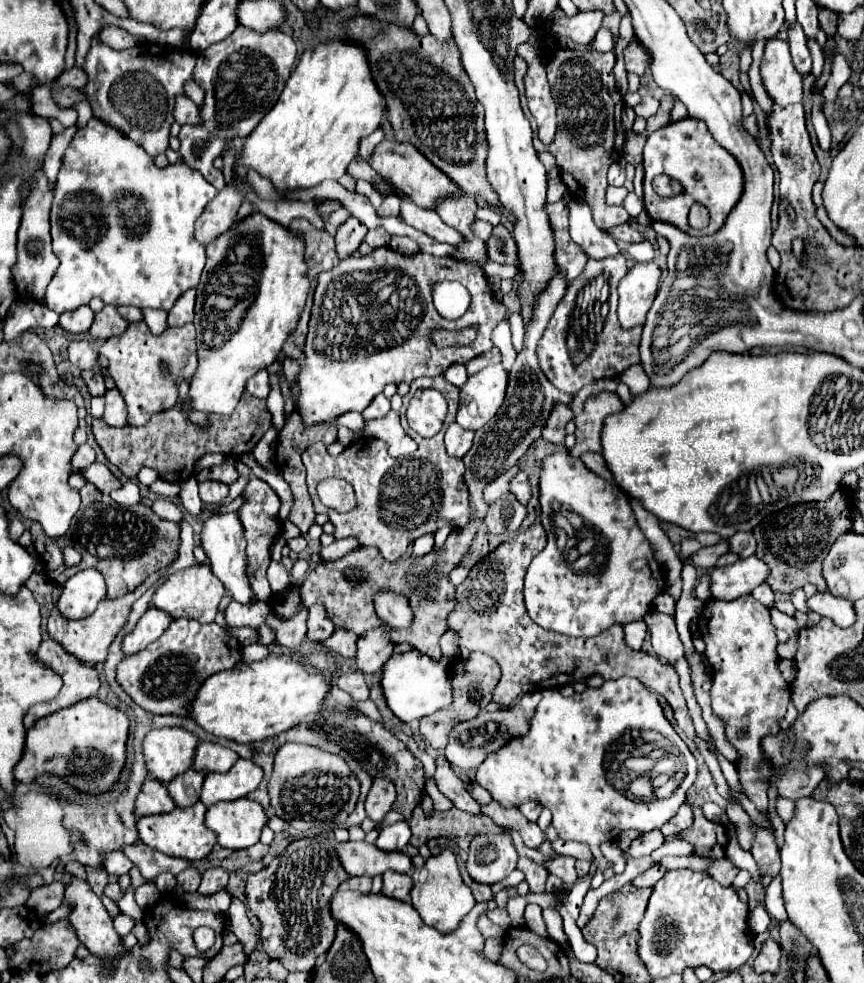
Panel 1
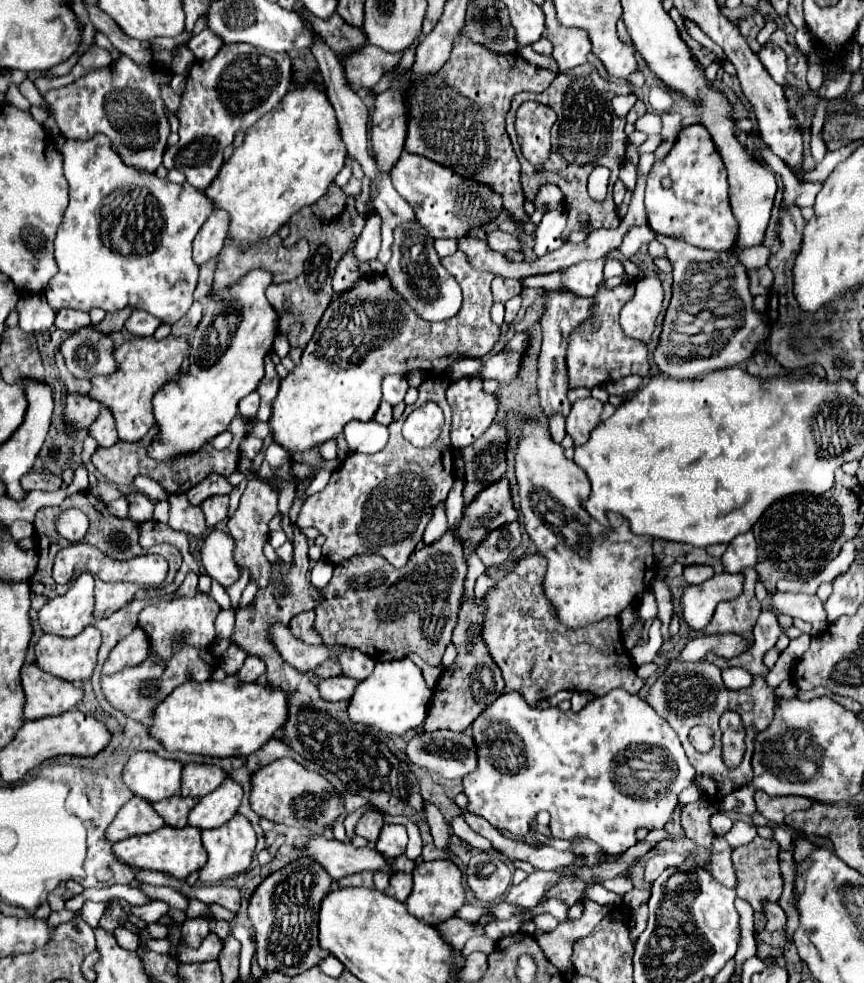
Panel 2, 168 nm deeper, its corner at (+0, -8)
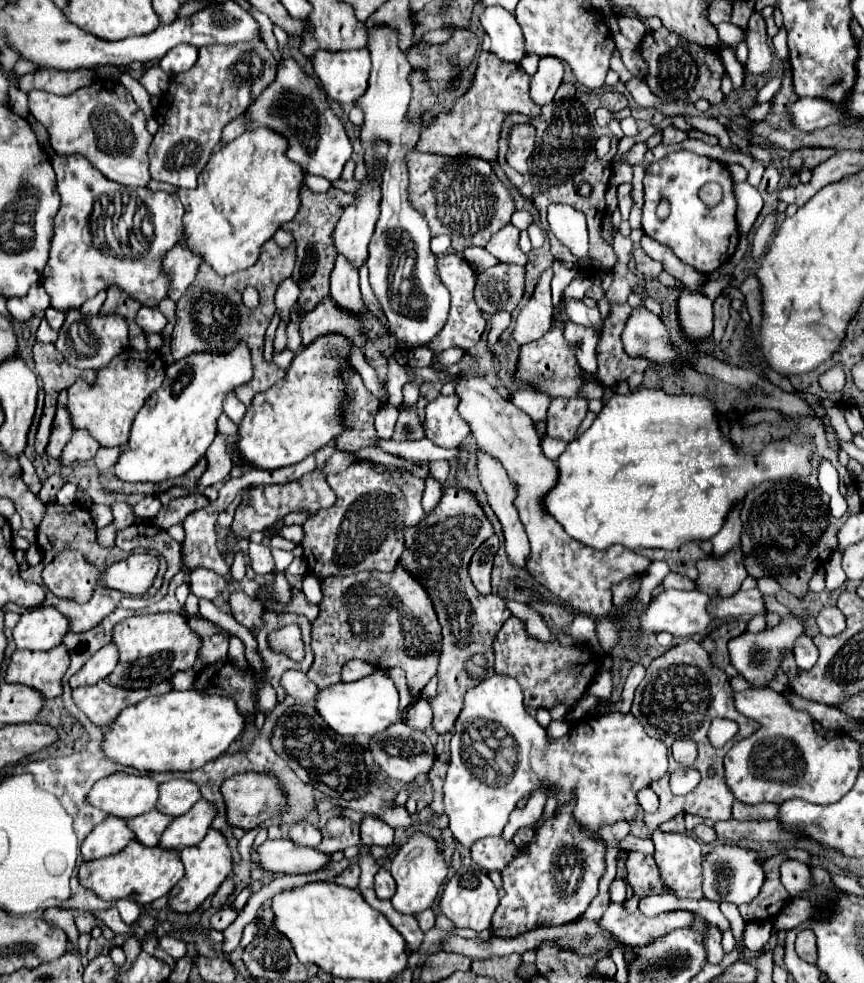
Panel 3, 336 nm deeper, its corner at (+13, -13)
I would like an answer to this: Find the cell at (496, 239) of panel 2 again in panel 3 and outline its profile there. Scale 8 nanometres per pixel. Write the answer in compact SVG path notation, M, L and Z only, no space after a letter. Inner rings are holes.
M513 224L503 226L485 246L493 256L499 258L499 262L509 262L509 264L527 264L527 256L519 248L519 230Z

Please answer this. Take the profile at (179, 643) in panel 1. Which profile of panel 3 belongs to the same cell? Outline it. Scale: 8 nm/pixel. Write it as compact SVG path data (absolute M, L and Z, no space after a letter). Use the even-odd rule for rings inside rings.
M107 680L97 682L93 686L81 686L73 690L73 702L75 706L95 724L95 726L111 726L115 722L115 716L131 704L137 704L139 700L155 694L165 694L173 686L169 682L161 682L155 688L139 690L139 692L127 692L125 688L111 688Z

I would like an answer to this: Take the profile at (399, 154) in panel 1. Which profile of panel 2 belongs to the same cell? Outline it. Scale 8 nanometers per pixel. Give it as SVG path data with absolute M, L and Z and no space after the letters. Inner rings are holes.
M402 151L390 175L394 189L414 207L418 223L434 239L458 239L460 235L470 233L472 227L492 221L502 211L502 199L494 191L480 187L480 183L460 179L460 175L448 171L448 167L440 167L430 159L408 151Z

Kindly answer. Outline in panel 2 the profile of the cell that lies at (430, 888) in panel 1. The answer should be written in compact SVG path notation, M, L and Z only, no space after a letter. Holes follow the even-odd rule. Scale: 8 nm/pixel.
M444 859L422 861L414 867L412 877L414 877L414 889L406 899L406 907L410 915L432 925L438 925L450 917L456 917L458 909L464 905L466 891L462 885L462 873L452 861L444 861Z

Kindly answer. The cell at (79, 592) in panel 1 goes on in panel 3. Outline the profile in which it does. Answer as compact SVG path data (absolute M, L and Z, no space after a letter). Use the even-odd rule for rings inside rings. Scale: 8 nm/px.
M41 606L25 610L19 624L13 628L17 650L51 650L61 644L69 632L69 620L57 608Z

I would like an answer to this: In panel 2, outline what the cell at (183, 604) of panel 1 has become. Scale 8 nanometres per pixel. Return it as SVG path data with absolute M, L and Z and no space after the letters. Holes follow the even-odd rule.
M196 591L192 597L174 597L168 601L160 601L156 605L148 605L138 615L138 625L148 633L152 643L152 653L168 657L172 653L172 643L176 639L186 639L192 645L208 645L214 641L214 619L220 611L220 605L202 591Z

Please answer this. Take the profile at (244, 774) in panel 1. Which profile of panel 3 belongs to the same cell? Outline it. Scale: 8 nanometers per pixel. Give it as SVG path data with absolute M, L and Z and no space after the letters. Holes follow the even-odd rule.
M199 800L187 814L177 816L167 826L167 830L159 840L159 846L165 850L179 852L185 846L199 844L207 834L213 816L215 816L215 808L211 808L207 800Z

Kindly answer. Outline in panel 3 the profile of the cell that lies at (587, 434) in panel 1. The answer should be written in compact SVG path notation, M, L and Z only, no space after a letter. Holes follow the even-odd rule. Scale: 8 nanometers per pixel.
M553 398L548 408L546 435L565 442L575 440L577 428L587 414L585 398Z

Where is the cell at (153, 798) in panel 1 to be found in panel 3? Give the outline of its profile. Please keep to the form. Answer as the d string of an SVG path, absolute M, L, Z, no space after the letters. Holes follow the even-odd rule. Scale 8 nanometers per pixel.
M109 816L103 824L97 824L97 828L83 840L81 856L87 862L107 858L119 854L129 842L131 832L127 832L125 820L115 820L115 816Z

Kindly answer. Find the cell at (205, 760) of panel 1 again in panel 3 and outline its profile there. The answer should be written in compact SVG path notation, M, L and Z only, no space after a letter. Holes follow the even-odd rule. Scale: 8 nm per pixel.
M171 780L159 786L159 800L155 810L167 816L181 816L191 810L195 802L199 802L199 788L191 784L189 780Z

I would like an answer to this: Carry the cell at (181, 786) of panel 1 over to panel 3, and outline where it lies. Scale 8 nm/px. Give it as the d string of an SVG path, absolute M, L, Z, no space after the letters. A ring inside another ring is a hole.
M153 810L143 816L135 816L135 818L127 820L127 828L135 834L137 842L151 848L151 846L159 844L159 836L165 832L169 822L171 822L171 816L163 816Z

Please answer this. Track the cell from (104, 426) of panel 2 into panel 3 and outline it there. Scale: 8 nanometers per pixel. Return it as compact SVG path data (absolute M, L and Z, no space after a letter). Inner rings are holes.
M73 432L71 440L67 442L67 446L63 448L63 452L59 456L59 462L61 462L61 466L71 466L75 462L93 460L97 450L99 450L99 444L95 444L95 440L91 440L91 436L87 436L85 432Z

